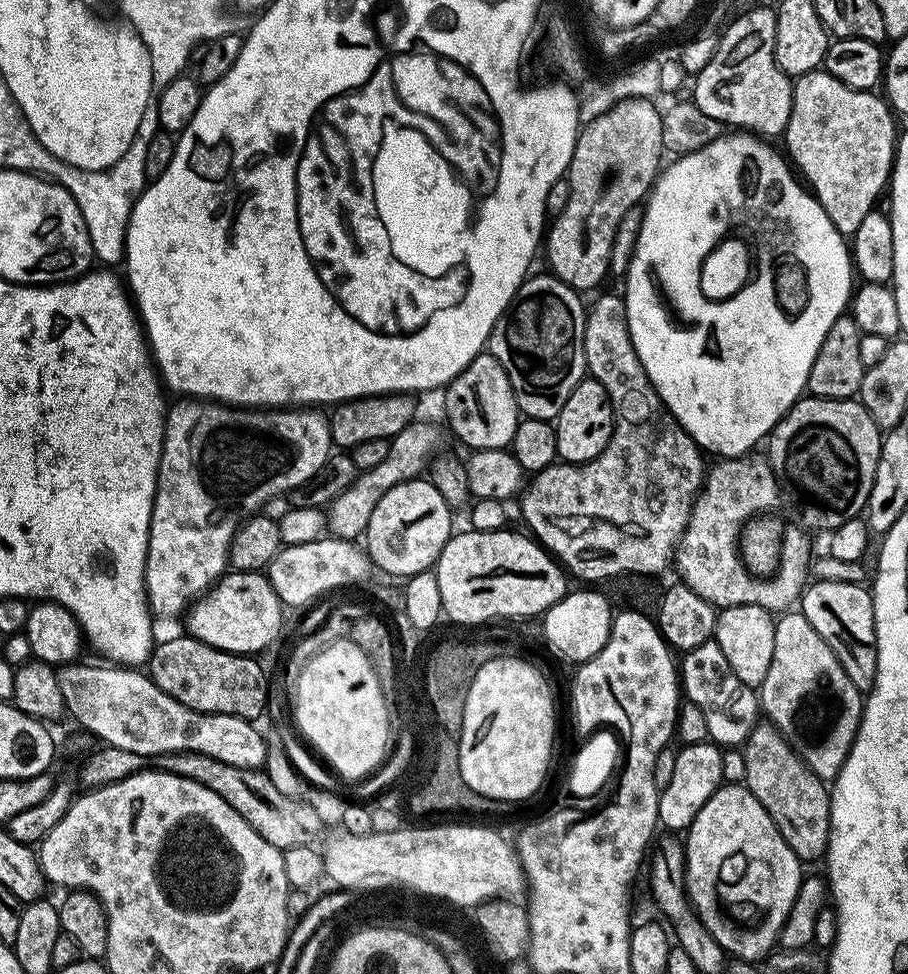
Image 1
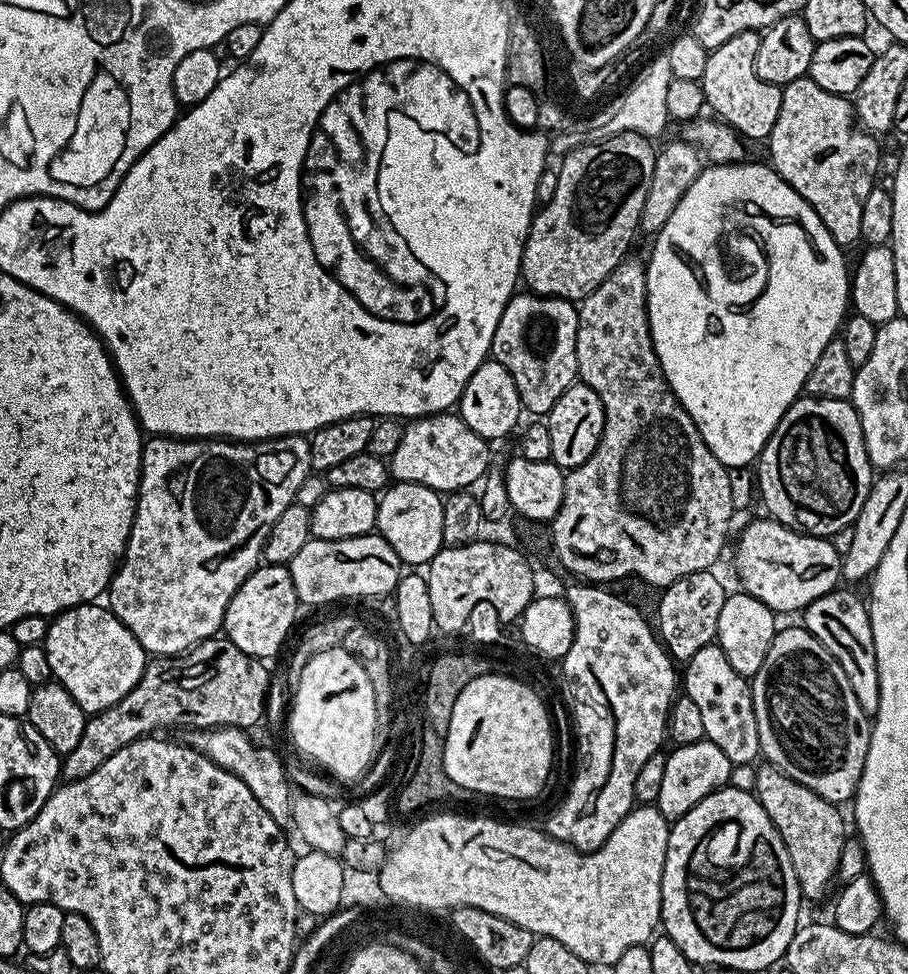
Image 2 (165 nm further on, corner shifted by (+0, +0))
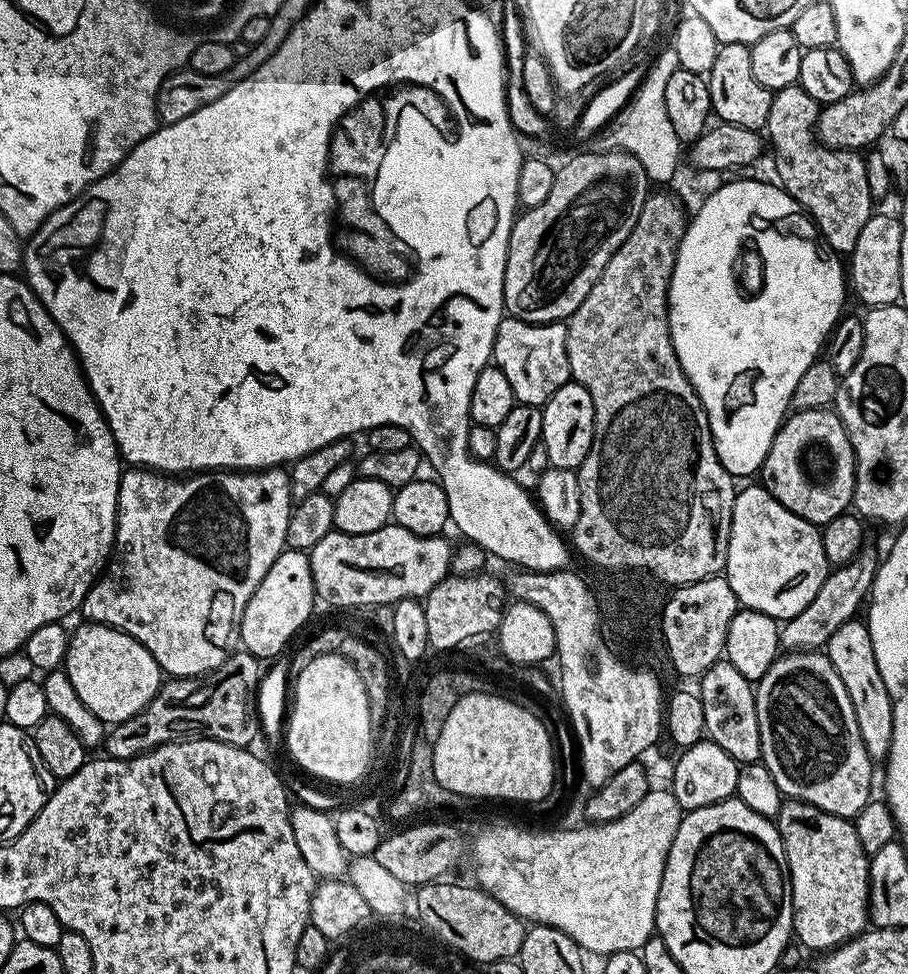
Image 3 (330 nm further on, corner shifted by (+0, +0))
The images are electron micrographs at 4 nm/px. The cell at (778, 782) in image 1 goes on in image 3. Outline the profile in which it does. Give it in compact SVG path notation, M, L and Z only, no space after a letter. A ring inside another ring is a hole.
M785 799L774 817L788 863L792 888L792 931L805 949L827 953L869 927L868 866L870 854L858 842L851 819L818 810L801 800Z

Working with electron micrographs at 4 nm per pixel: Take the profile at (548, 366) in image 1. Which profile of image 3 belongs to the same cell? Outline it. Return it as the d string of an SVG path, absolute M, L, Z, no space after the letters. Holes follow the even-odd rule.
M505 318L496 331L496 341L492 347L495 367L506 374L510 390L514 390L521 404L543 406L554 394L554 390L569 383L568 359L566 358L567 323L528 324L525 320Z

